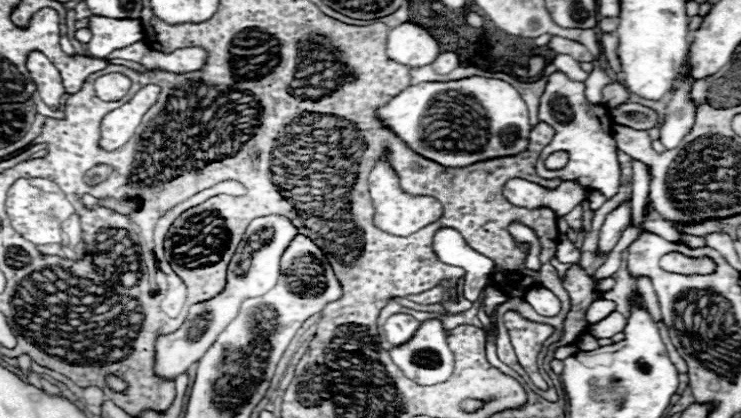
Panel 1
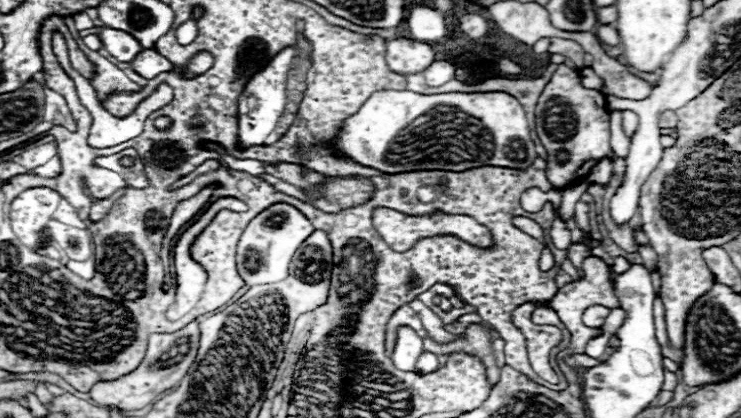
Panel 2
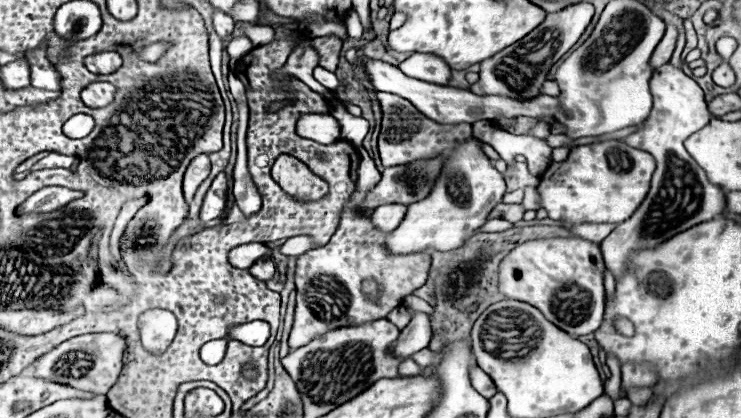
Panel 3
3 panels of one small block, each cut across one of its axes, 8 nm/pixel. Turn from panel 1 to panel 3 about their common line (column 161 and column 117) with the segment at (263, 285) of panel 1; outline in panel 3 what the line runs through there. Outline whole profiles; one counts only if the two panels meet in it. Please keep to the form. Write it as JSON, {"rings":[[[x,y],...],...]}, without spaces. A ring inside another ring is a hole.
{"rings":[[[110,332],[74,336],[62,344],[58,344],[50,352],[42,354],[34,362],[34,378],[54,380],[58,384],[66,384],[66,386],[72,386],[82,392],[104,396],[112,388],[112,384],[118,380],[124,348],[126,348],[124,340]]]}

